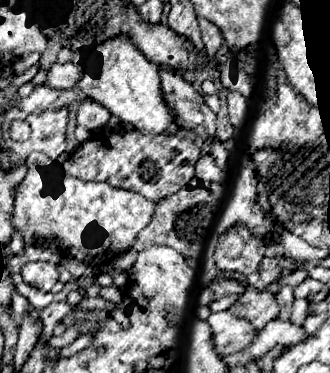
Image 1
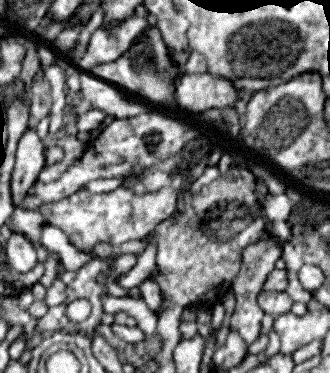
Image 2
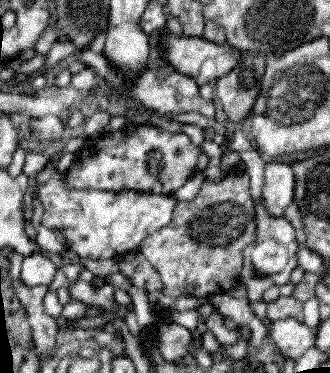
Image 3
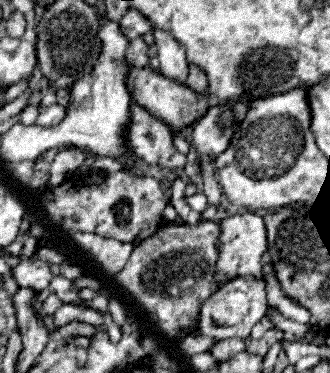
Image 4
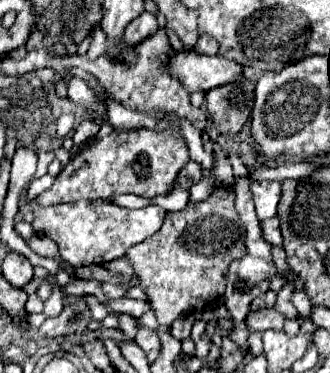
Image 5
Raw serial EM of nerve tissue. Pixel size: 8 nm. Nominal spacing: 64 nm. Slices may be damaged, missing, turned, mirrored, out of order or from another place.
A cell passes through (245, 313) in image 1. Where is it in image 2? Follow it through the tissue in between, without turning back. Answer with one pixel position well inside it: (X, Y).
(271, 303)

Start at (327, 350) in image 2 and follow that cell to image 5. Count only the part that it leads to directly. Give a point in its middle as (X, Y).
(325, 343)

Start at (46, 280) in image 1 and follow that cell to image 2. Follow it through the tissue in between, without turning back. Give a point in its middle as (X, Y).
(22, 258)

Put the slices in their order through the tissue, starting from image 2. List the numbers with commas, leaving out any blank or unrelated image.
2, 5, 3, 4, 1

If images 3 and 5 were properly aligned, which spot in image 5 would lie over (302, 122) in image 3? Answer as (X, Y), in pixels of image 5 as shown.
(292, 137)

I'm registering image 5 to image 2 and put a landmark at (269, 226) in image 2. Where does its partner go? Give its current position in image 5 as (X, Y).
(259, 243)

